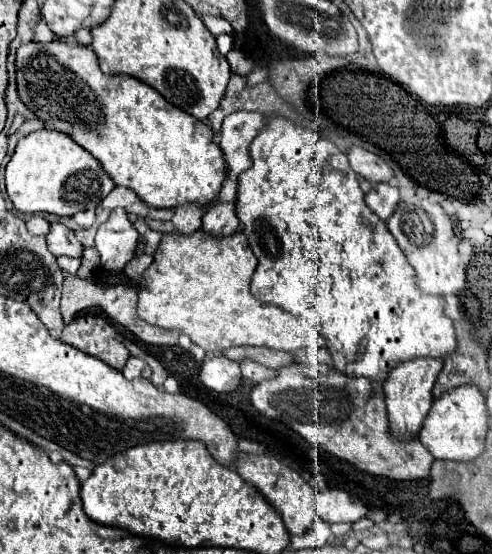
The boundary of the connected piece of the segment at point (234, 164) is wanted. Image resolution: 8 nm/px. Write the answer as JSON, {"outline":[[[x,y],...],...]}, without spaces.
{"outline":[[[235,111],[223,119],[219,147],[227,157],[229,175],[237,177],[251,167],[249,143],[263,127],[263,115],[253,111]]]}

